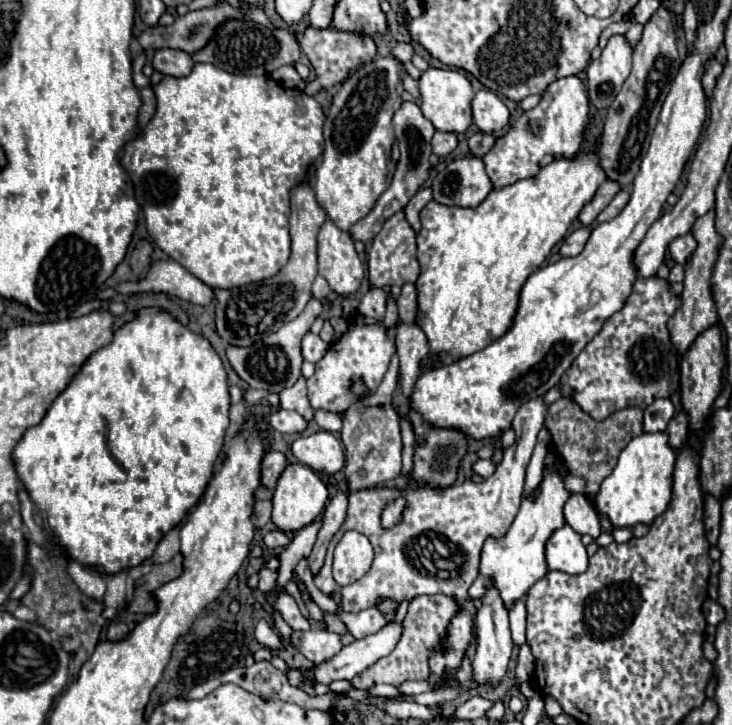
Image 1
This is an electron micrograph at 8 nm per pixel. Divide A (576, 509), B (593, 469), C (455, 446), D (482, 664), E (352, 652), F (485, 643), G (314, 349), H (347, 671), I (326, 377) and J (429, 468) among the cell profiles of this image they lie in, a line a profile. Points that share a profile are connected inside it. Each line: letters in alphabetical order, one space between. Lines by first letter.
A
B
C J
D F
E H
G
I

